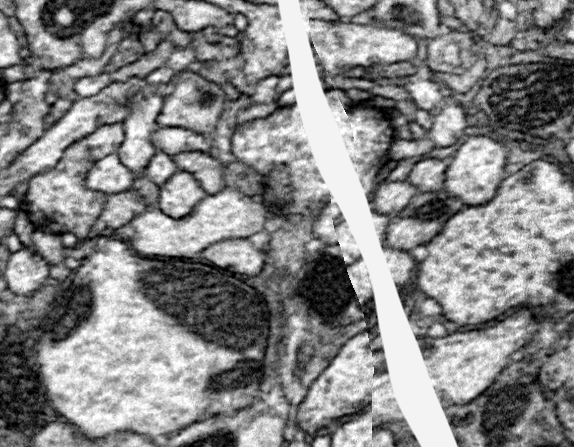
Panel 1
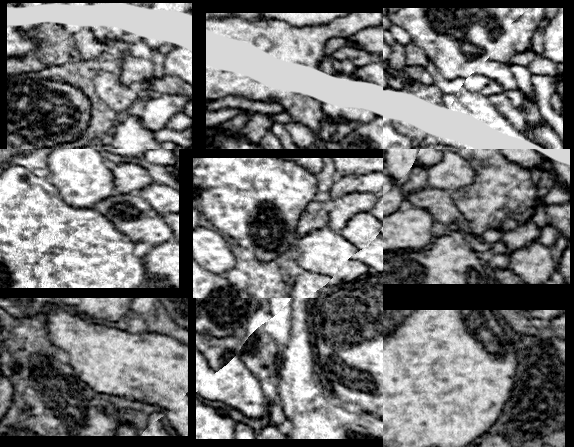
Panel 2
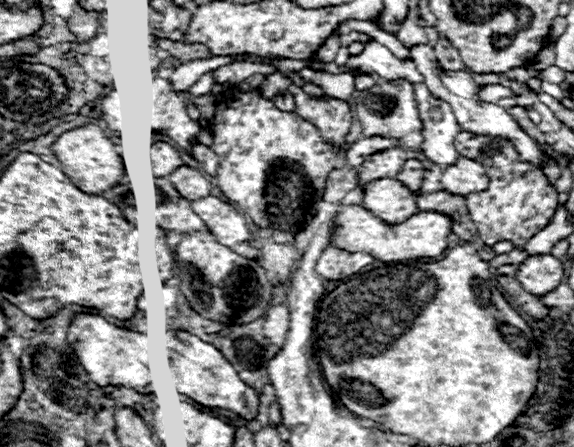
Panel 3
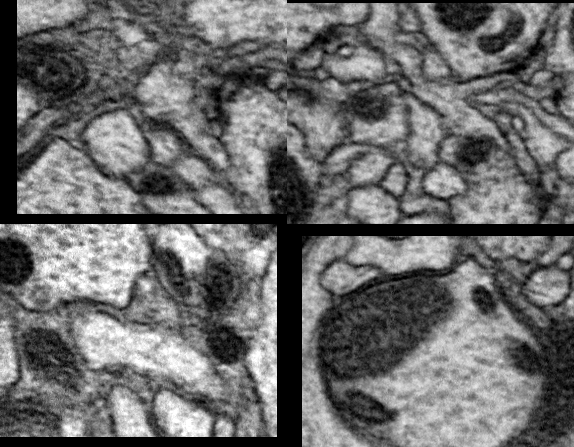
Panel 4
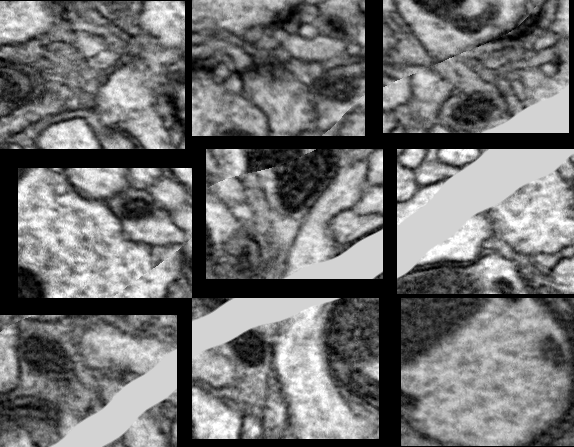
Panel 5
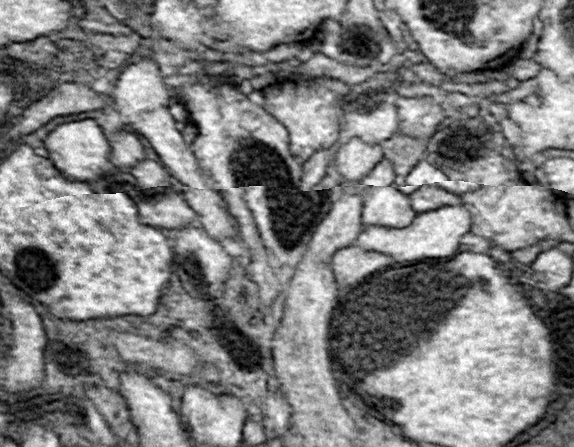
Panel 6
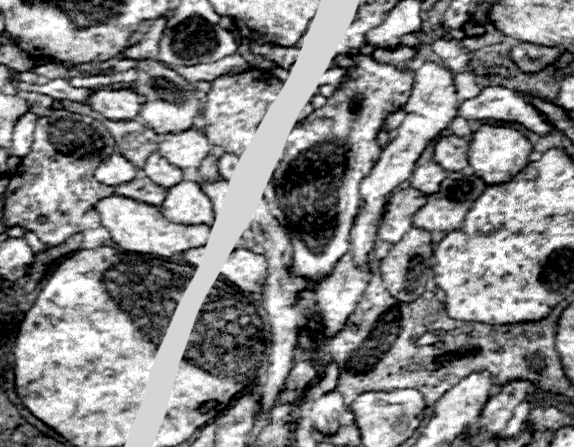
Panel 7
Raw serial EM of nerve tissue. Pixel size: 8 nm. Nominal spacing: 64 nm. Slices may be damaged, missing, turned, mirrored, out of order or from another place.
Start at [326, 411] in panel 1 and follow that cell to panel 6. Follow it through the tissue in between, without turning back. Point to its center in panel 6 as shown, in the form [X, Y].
[176, 360]

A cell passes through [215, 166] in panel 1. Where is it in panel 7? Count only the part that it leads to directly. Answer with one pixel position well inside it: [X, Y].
[185, 150]

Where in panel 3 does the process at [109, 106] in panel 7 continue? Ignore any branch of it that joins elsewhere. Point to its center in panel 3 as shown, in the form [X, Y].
[440, 125]

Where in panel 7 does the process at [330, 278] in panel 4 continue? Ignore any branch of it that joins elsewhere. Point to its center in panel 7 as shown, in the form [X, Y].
[246, 271]

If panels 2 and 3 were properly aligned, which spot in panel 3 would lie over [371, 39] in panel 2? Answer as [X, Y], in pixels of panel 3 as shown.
[377, 21]

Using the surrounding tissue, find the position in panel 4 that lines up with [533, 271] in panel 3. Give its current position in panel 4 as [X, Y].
[539, 285]

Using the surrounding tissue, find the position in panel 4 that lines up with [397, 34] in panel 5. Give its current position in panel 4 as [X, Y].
[422, 54]

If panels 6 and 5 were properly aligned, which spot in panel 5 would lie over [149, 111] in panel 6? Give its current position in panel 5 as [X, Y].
[139, 109]

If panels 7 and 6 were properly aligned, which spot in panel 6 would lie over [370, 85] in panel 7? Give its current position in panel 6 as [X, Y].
[205, 79]

